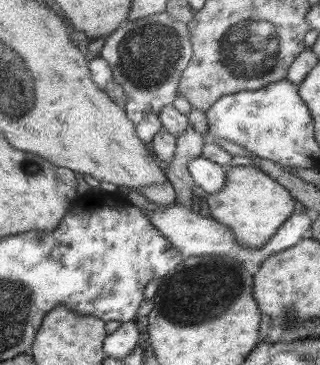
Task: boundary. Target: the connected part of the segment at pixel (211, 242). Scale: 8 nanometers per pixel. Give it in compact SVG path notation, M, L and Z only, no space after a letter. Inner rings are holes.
M171 204L163 206L165 210L151 212L142 210L144 216L153 224L153 227L179 251L179 255L183 258L189 256L223 256L229 250L237 247L233 231L221 225L219 222L207 217L201 217L196 210L185 209L184 207Z

